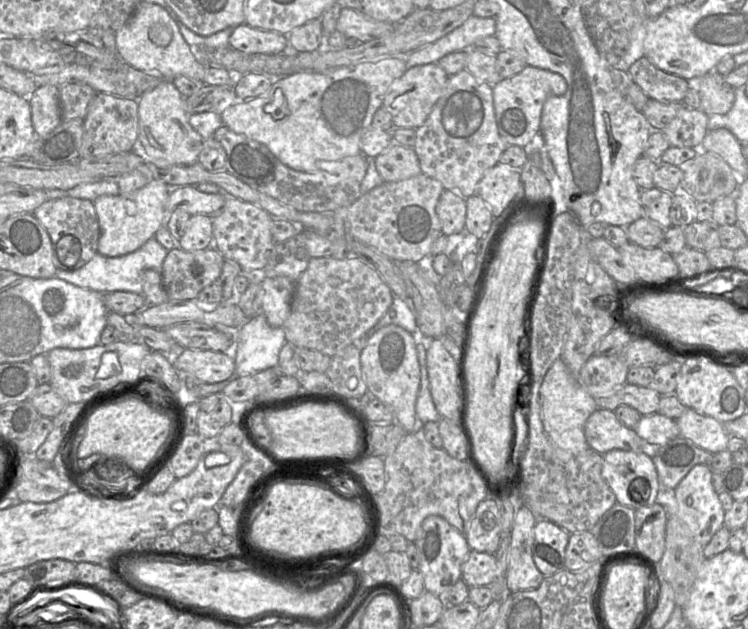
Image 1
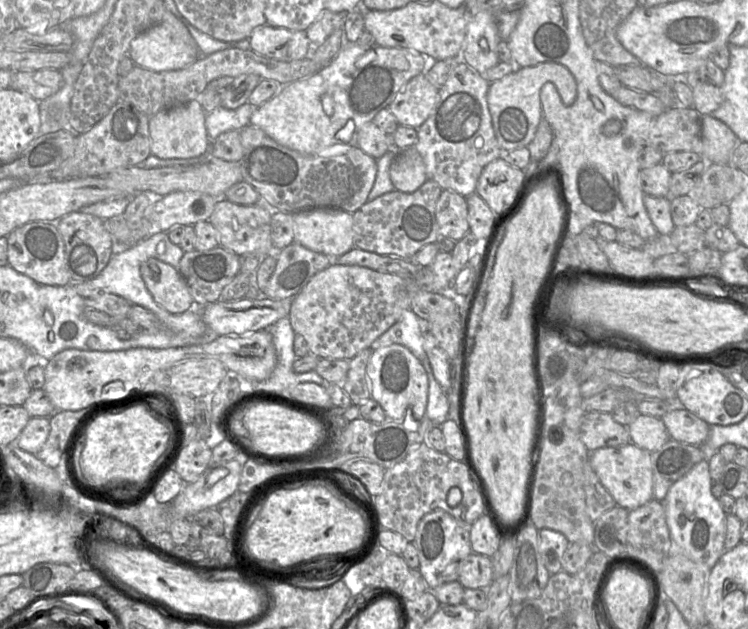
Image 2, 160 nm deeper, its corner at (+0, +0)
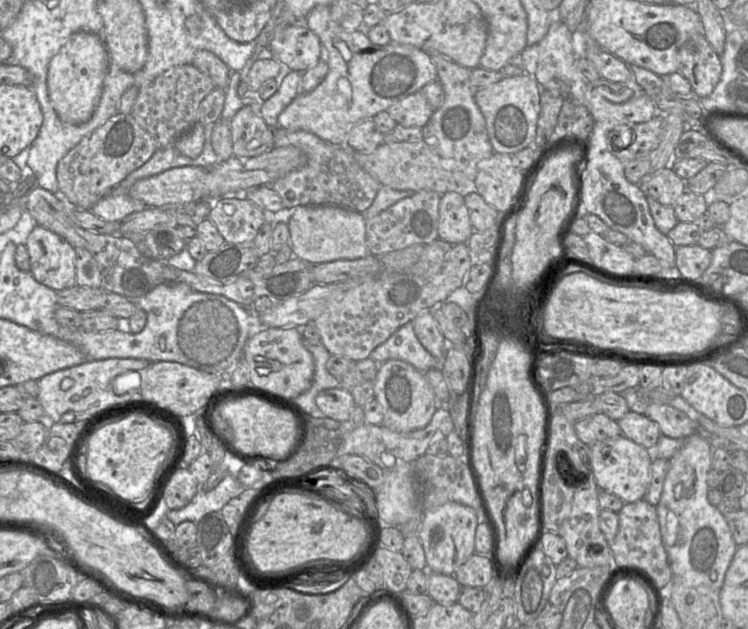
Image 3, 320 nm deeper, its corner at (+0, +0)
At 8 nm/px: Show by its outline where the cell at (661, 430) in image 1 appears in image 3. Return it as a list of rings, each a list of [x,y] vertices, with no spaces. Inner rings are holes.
[[[629,411],[617,422],[622,435],[646,449],[653,449],[662,436],[659,425],[645,414]]]

